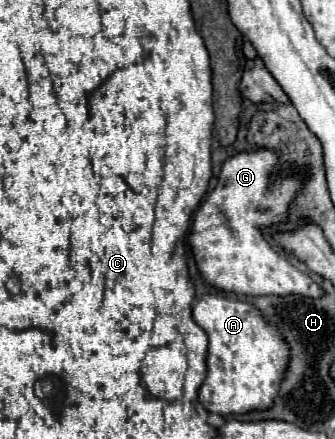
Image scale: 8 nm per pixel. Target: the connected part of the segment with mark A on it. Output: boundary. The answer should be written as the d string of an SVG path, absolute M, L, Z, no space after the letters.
M214 294L202 296L192 306L192 318L208 334L208 372L198 390L198 400L204 408L226 416L270 406L274 394L278 394L278 382L282 382L290 356L290 348L282 342L278 330L262 322L258 310L248 302Z

